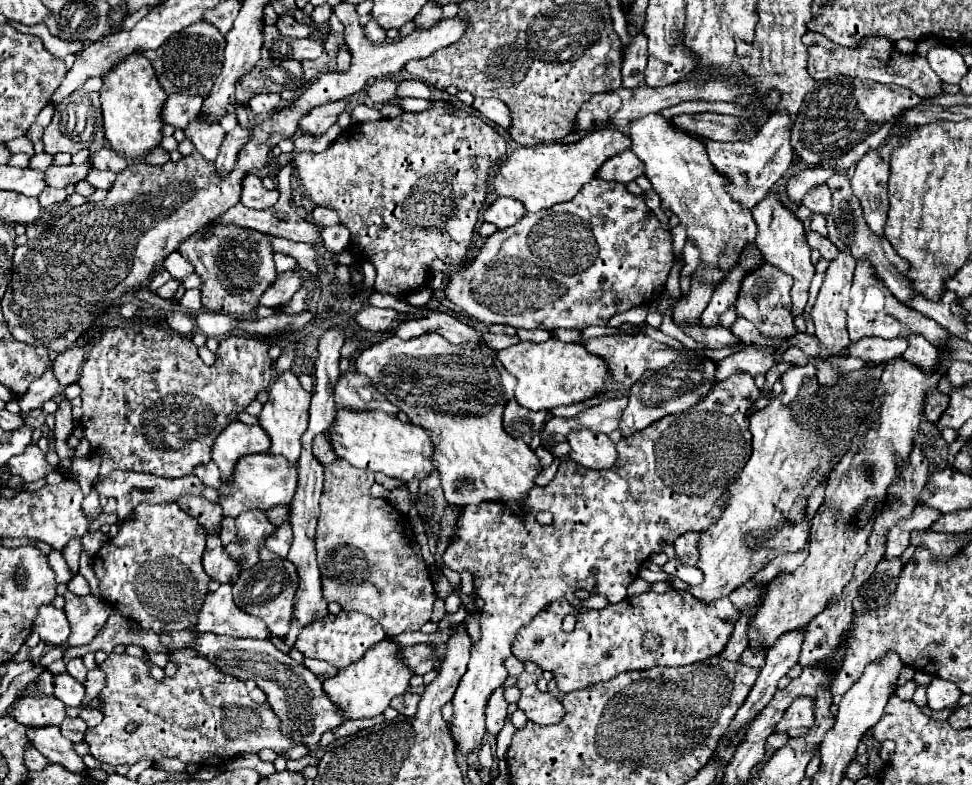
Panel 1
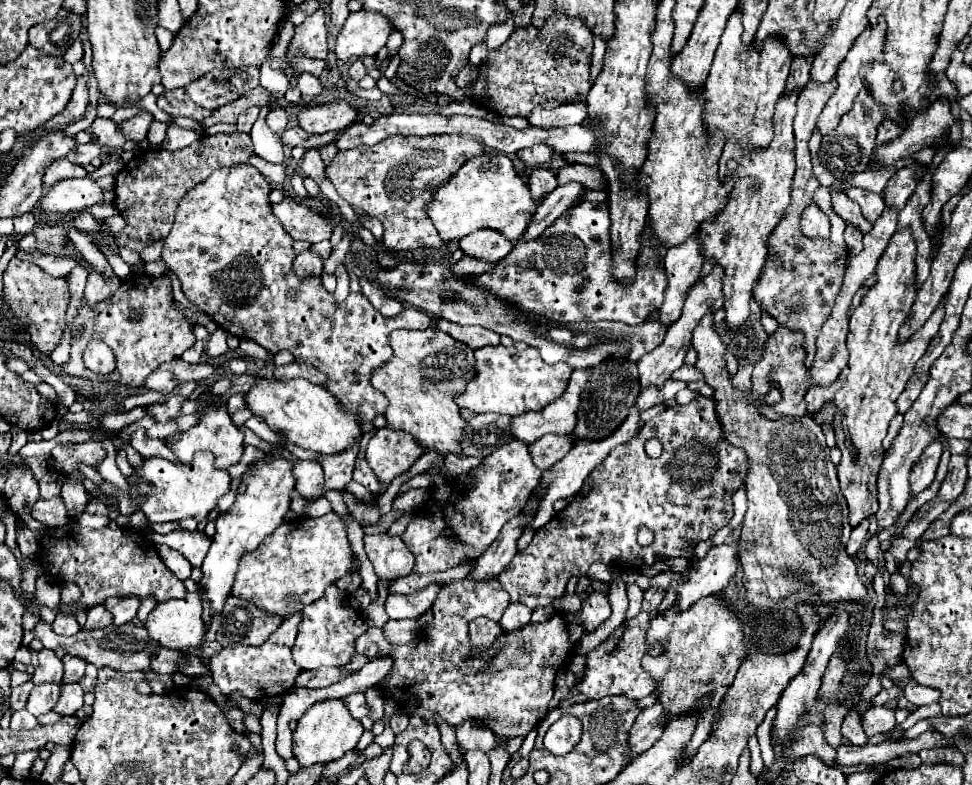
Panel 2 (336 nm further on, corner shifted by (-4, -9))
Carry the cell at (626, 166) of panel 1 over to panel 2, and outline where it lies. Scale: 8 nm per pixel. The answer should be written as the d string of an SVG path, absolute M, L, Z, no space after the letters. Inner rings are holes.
M571 181L567 185L557 185L547 197L545 201L537 207L535 215L529 221L529 227L523 233L523 239L535 239L539 237L565 209L569 209L571 205L579 203L585 195L585 187L577 181Z

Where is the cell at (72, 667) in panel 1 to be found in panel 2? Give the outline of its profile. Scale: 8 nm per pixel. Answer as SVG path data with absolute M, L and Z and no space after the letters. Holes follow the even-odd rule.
M67 683L67 685L61 685L61 697L55 705L55 711L57 713L63 713L63 715L75 715L77 709L83 707L83 689L79 683Z

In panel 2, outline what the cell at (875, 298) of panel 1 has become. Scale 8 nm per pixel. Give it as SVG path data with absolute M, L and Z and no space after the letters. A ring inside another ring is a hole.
M833 381L831 385L819 389L819 387L811 387L809 393L805 395L805 401L807 401L807 413L815 413L819 411L827 401L831 401L835 397L835 389L839 389L839 381Z

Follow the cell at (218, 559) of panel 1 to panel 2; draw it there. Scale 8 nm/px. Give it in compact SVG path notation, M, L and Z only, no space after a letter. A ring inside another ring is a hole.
M144 531L143 534L154 544L169 545L171 549L179 551L193 567L203 563L203 557L211 545L211 539L201 531L171 531L169 535Z

